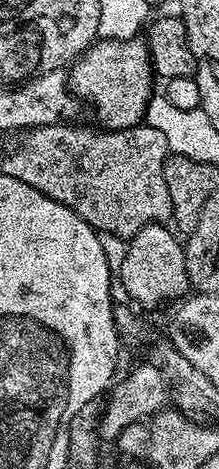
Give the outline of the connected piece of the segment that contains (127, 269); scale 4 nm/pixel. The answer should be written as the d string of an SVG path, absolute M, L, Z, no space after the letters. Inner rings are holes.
M166 223L150 224L126 241L127 253L117 280L123 283L128 298L136 300L143 308L159 308L170 300L182 301L192 291L189 274L185 270L184 245L178 240L180 237L167 227Z

